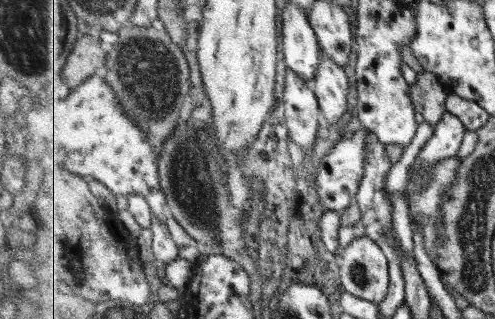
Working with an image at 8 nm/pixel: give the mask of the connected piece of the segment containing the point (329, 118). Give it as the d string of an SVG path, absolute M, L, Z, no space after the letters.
M322 52L312 87L322 110L322 121L337 124L347 112L350 89L349 77L343 67Z

